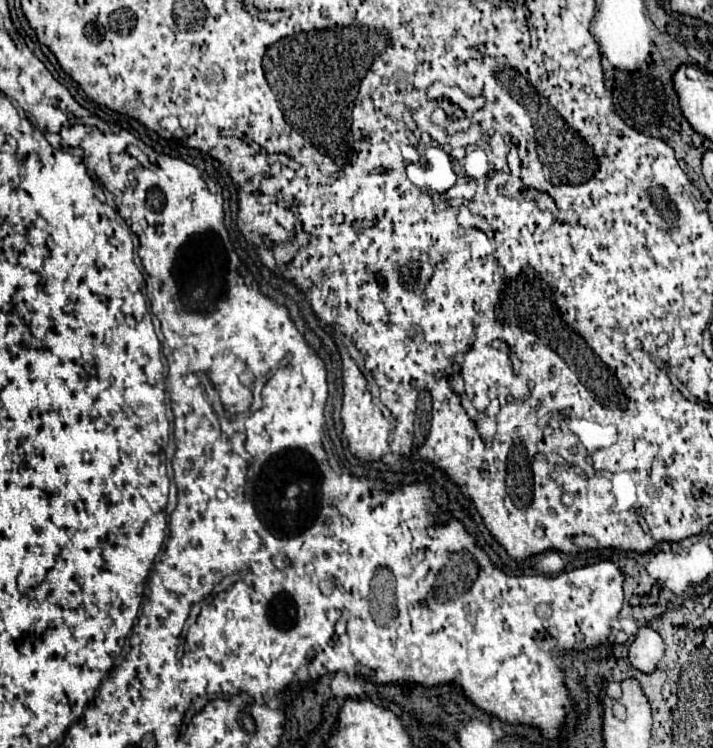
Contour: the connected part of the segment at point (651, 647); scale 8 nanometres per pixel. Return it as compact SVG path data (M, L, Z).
M641 625L633 645L629 647L629 661L635 669L643 673L651 673L661 661L663 651L665 651L665 643L661 635L653 627Z

